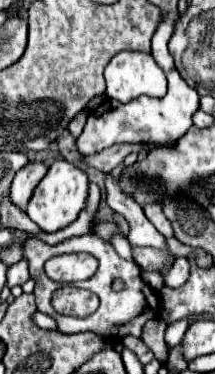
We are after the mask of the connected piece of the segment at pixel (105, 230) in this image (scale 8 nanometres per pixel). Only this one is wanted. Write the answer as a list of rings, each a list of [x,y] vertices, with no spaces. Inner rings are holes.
[[[96,221],[96,225],[94,225],[94,233],[96,233],[96,235],[100,235],[100,237],[104,237],[106,241],[110,241],[110,235],[112,235],[112,233],[118,233],[118,229],[116,229],[116,225],[114,225],[114,223]]]

